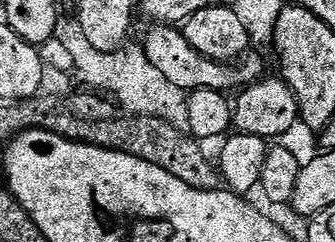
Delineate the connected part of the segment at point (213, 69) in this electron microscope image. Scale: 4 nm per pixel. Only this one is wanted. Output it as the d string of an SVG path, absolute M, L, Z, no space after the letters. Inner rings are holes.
M159 23L153 24L151 28L152 30L145 35L144 42L142 42L146 59L153 65L155 71L158 71L167 81L185 91L213 89L224 93L229 91L228 89L234 88L233 90L235 90L241 84L241 82L239 83L240 77L244 83L252 83L261 76L260 65L256 61L241 60L239 73L235 69L237 67L235 64L227 61L211 61L206 55L202 55L194 47L190 47L190 43L179 28Z

